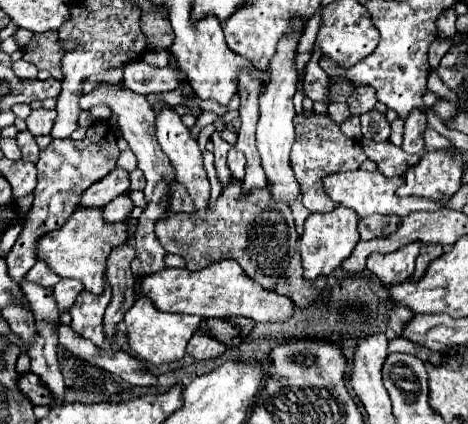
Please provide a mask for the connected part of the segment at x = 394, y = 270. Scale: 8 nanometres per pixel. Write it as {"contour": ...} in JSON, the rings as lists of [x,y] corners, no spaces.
{"contour":[[[413,242],[405,248],[399,248],[393,254],[373,254],[367,260],[367,270],[377,280],[381,280],[383,286],[399,284],[413,274],[415,258],[419,254],[419,248],[421,248],[421,244]]]}

